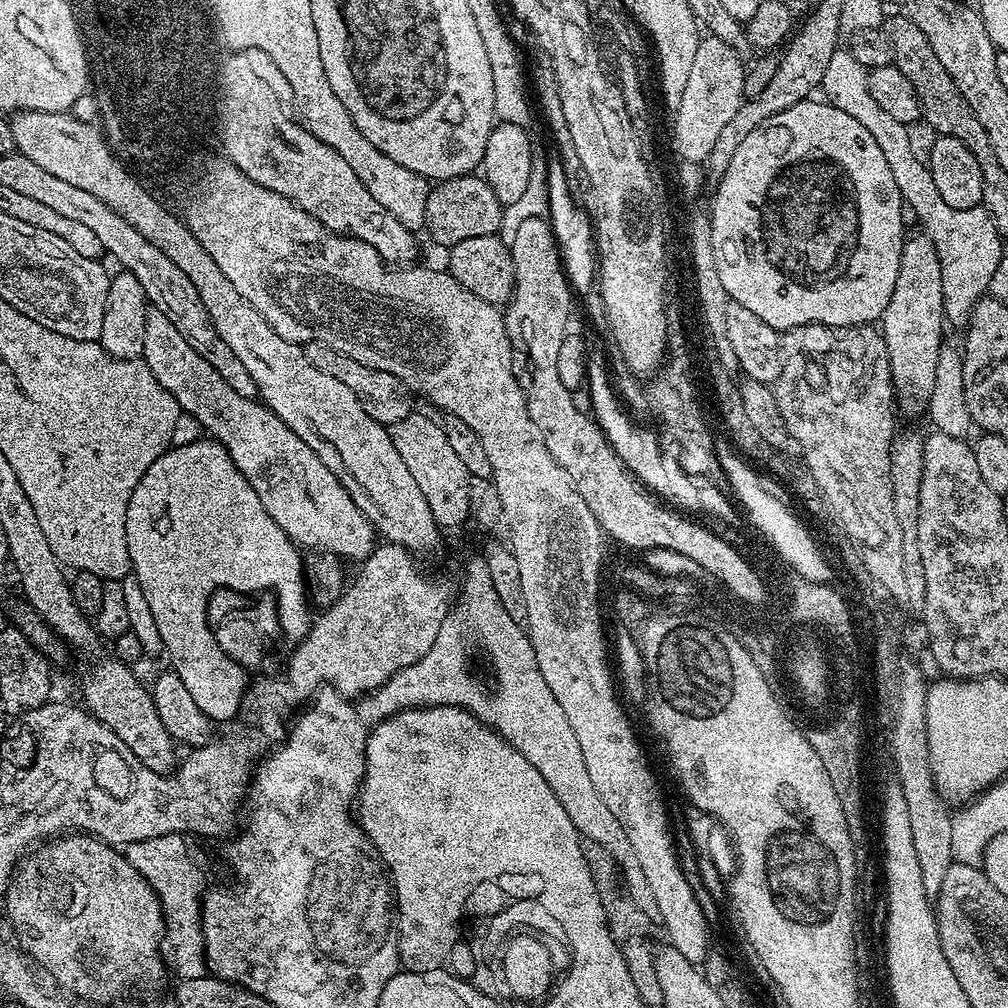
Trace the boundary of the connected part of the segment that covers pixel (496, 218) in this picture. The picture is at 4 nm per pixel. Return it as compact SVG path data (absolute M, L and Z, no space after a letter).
M476 174L441 180L429 191L424 207L424 228L436 244L445 244L450 250L466 238L494 236L500 230L502 205L488 181Z

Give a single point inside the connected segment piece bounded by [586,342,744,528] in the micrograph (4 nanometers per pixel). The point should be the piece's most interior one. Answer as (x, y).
(636, 446)

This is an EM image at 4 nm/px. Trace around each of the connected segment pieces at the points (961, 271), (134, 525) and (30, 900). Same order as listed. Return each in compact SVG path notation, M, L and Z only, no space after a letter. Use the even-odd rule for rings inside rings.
M839 48L834 56L830 58L826 74L823 75L821 87L822 92L827 95L825 96L827 101L844 113L850 114L852 118L857 119L862 126L870 131L870 134L873 134L874 140L881 147L882 154L886 157L886 162L890 163L891 174L894 176L894 182L898 185L901 199L904 200L907 207L914 210L917 223L922 224L923 233L932 240L937 250L942 276L945 321L950 328L953 327L958 332L965 331L972 315L972 308L989 291L994 273L998 270L998 263L1001 262L1001 258L1004 255L1004 249L1002 249L1003 237L997 227L994 226L989 212L982 206L968 210L957 210L945 203L936 187L929 165L923 159L921 161L916 154L910 136L911 129L909 125L899 122L898 118L891 117L886 110L882 110L878 106L877 99L870 94L868 70L854 58L849 49Z
M203 439L189 444L177 443L142 474L142 482L134 486L130 506L126 506L126 546L132 572L142 586L142 594L146 594L146 602L150 602L158 634L162 634L167 659L172 659L171 671L182 680L202 715L217 722L232 720L239 714L248 676L244 673L247 672L245 665L230 658L226 649L218 646L208 616L208 599L215 588L227 586L231 560L240 560L236 564L238 571L249 572L264 590L271 590L284 568L290 570L296 566L296 558L280 543L274 526L266 523L266 510L258 494L254 494L250 482L246 482L238 466L234 466L228 451L214 439Z
M61 834L39 845L19 865L18 871L15 873L12 883L9 884L8 891L3 900L5 906L8 907L8 920L12 923L12 932L16 935L17 941L15 940L15 943L35 963L39 964L41 969L63 991L75 996L78 1000L83 1000L85 996L92 996L92 1000L105 1000L105 1002L110 1002L111 1000L119 1001L126 993L128 980L134 983L138 978L144 977L145 973L153 972L153 970L158 971L162 968L162 945L165 943L164 915L160 909L160 900L156 897L156 891L148 885L146 878L142 878L142 874L134 868L127 855L119 847L106 844L103 840L97 840L95 836L87 834Z

